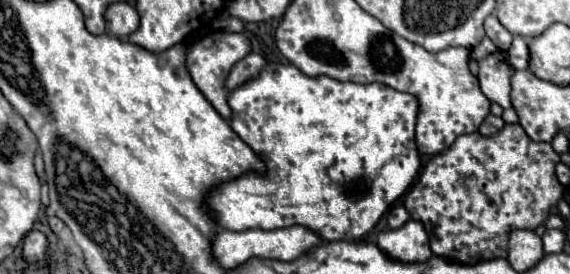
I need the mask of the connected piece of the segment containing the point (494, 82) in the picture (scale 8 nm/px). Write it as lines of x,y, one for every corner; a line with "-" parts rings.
493,52
479,60
481,92
501,108
511,108
511,68
501,52

